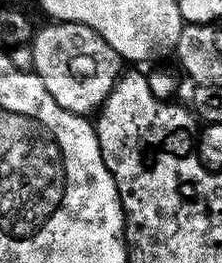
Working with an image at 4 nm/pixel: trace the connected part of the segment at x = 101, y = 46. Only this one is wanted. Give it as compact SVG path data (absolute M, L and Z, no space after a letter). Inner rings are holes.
M58 22L47 26L51 27L44 31L36 30L30 40L30 66L41 77L41 81L45 81L45 89L49 89L53 101L57 101L61 109L69 109L69 113L78 115L94 116L118 83L125 60L115 52L113 45L89 29L89 25Z

